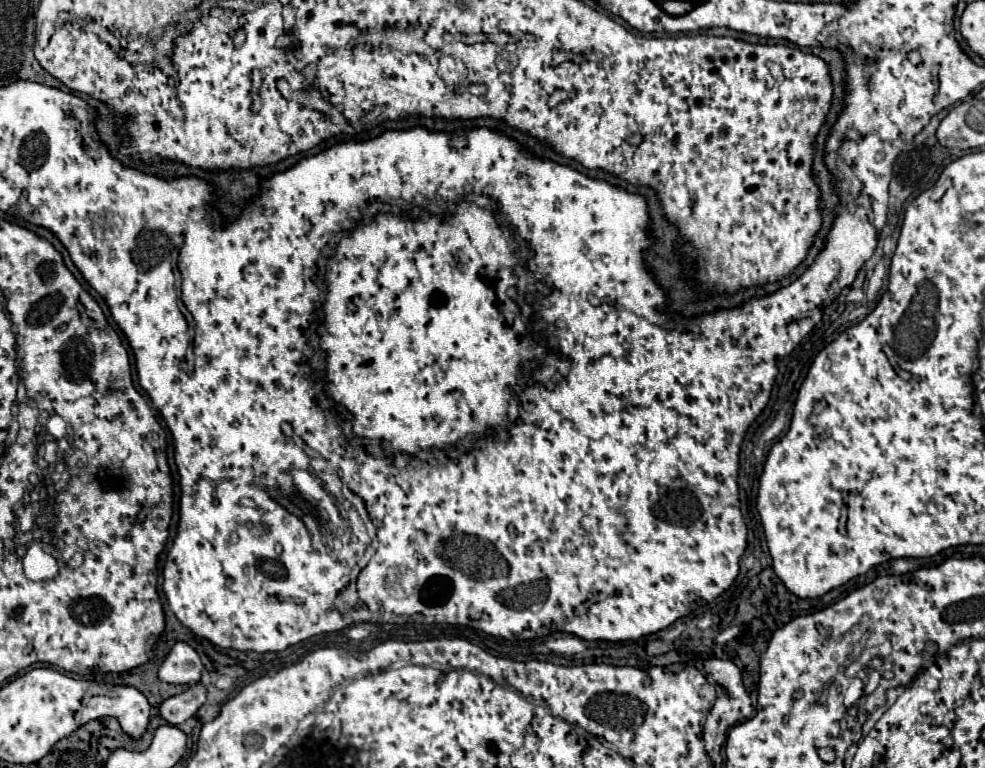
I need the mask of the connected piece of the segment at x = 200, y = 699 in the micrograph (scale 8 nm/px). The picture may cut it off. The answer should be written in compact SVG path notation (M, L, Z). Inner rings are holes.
M195 683L185 693L163 701L163 705L159 709L159 715L169 725L179 725L179 723L187 721L191 715L195 715L197 709L205 703L205 699L207 699L205 685L203 683Z

